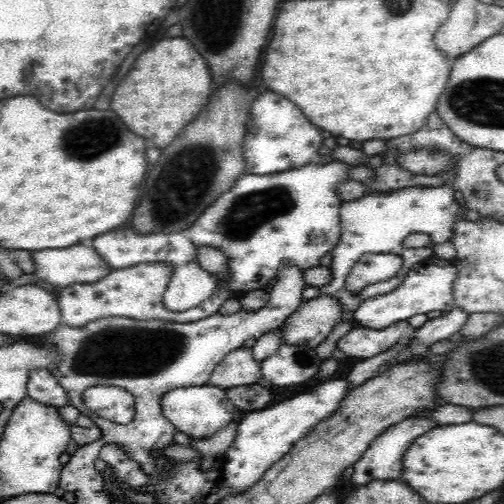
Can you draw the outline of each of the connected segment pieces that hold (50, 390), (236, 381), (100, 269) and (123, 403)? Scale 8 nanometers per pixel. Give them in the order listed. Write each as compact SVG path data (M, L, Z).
M32 370L26 389L27 396L40 404L55 406L61 410L70 403L68 393L47 370Z
M242 346L229 352L216 366L209 385L226 390L236 386L257 384L260 379L260 363L254 359L251 348Z
M70 246L64 250L40 250L34 254L34 276L62 288L96 282L110 274L110 268L94 248Z
M98 386L86 388L82 394L86 408L110 422L126 425L135 415L135 399L121 387Z

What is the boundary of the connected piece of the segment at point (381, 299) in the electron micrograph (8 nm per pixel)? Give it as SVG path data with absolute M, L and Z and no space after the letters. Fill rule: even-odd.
M432 256L416 263L394 290L358 302L352 320L358 327L382 330L397 322L407 321L416 314L428 314L432 310L450 311L455 306L452 289L456 277L457 270L452 260Z

